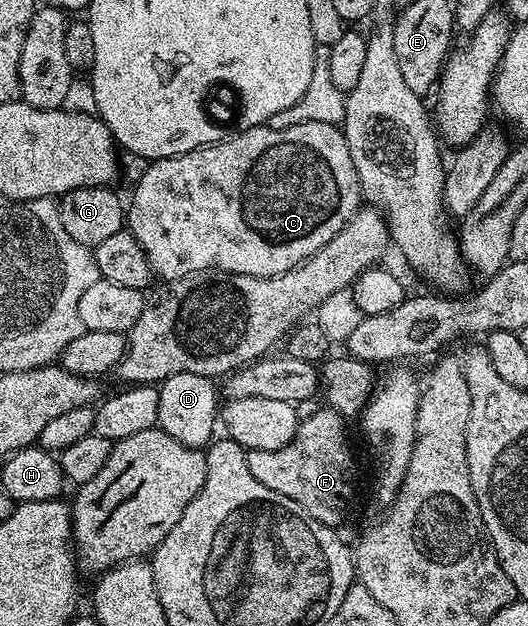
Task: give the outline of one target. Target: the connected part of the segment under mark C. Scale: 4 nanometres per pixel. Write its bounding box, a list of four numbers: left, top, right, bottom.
[127,122,363,282]

